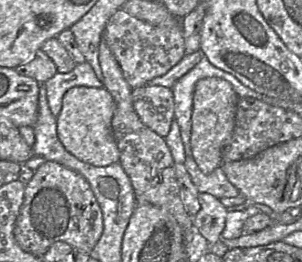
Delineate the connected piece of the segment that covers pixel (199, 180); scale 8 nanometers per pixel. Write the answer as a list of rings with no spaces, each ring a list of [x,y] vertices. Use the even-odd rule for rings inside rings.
[[[186,156],[184,165],[199,193],[209,193],[217,199],[237,197],[240,191],[227,179],[221,165],[212,173],[204,174],[192,156]]]

